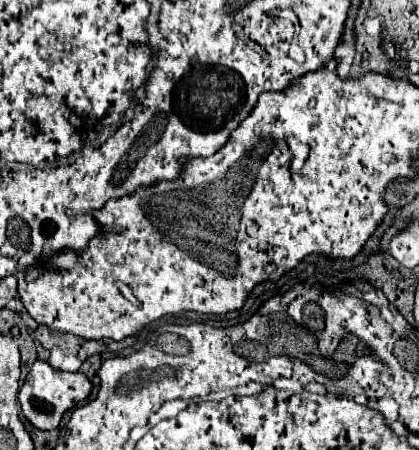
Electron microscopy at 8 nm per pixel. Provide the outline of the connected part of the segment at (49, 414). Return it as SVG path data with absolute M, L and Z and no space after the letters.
M37 361L27 377L27 383L21 387L19 391L19 405L21 411L25 415L25 419L41 429L41 431L49 431L49 429L57 429L61 423L61 417L67 409L73 409L79 401L87 399L91 393L93 385L91 381L81 373L63 373L63 371L55 371L49 363L45 361Z

